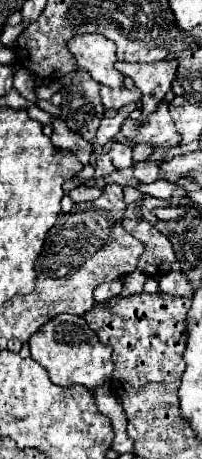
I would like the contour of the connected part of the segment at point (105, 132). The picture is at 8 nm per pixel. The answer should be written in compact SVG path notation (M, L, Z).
M133 102L124 106L113 119L103 119L101 125L99 125L99 129L97 129L97 143L99 143L99 145L109 143L109 139L119 133L121 123L123 123L123 121L129 117L129 113L135 109L137 109L137 103Z

